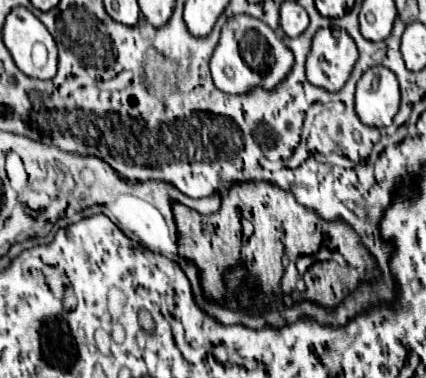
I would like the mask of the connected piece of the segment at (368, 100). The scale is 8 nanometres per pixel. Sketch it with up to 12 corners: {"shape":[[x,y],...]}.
{"shape":[[368,68],[356,84],[356,114],[388,126],[400,90],[392,70]]}

